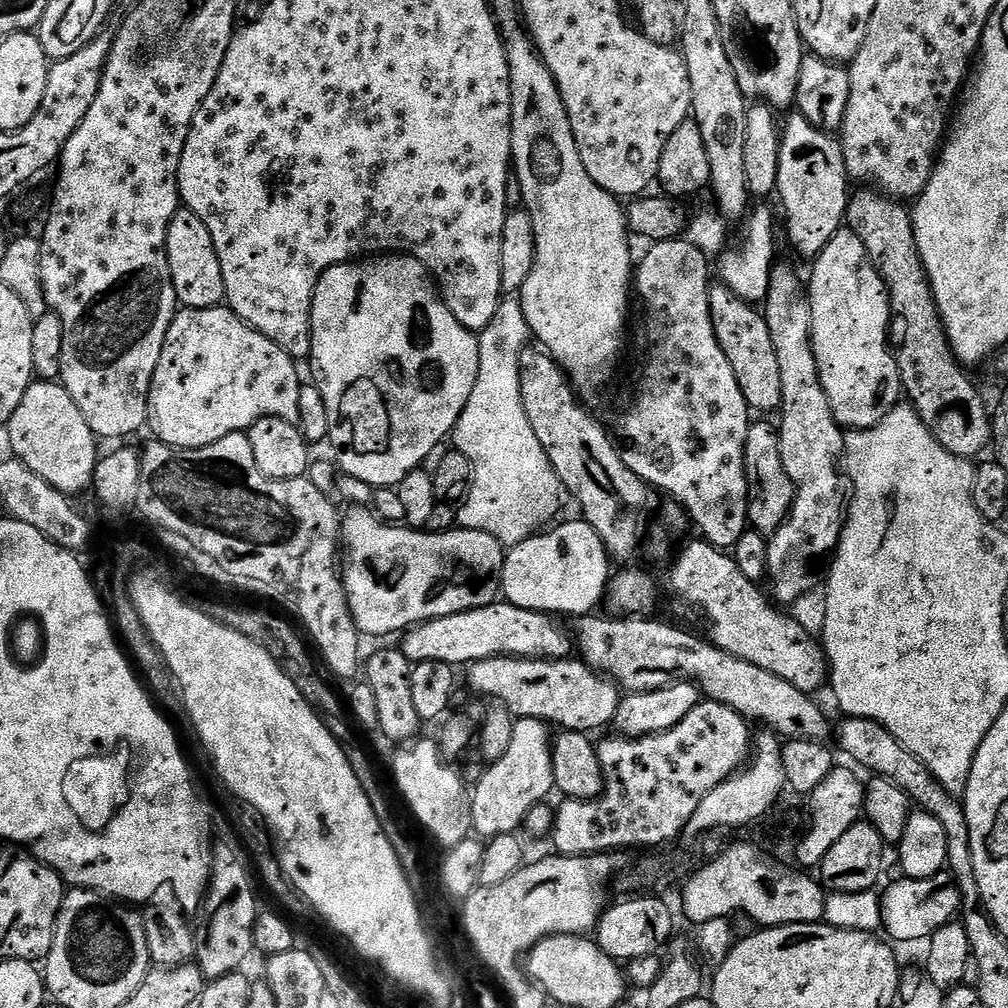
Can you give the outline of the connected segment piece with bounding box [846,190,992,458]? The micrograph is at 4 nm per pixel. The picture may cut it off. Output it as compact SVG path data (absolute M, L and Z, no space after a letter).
M860 190L848 201L846 227L862 238L862 246L866 246L872 264L888 287L892 315L904 323L904 341L895 358L900 371L900 387L907 403L916 411L918 418L922 418L936 441L950 450L950 454L976 458L983 448L987 449L992 443L990 408L984 405L983 394L976 389L975 382L964 373L967 371L952 353L944 319L940 317L938 302L916 248L911 211L883 194Z

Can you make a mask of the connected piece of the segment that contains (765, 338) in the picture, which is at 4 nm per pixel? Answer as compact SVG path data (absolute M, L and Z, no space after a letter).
M722 282L709 287L708 301L718 346L722 346L722 354L726 354L730 366L734 366L734 378L738 378L738 386L742 386L749 409L753 413L775 413L782 402L782 378L778 371L778 357L774 354L774 342L770 338L770 326L766 326L763 311L745 303Z

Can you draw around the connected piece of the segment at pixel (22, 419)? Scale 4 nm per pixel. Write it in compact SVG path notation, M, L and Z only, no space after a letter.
M34 382L22 394L22 402L18 402L18 410L8 420L6 425L8 431L8 444L12 447L11 455L21 460L42 482L50 482L54 490L64 493L69 498L76 498L79 492L89 491L92 488L92 479L96 469L98 451L98 437L90 430L86 418L82 418L82 410L74 406L74 398L59 382Z

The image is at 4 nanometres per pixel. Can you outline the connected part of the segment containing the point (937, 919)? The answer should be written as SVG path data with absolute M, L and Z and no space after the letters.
M947 871L928 880L899 878L880 896L880 922L896 940L927 941L933 932L953 923L960 912L960 891Z

